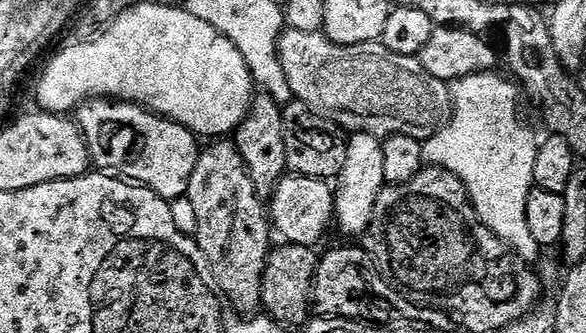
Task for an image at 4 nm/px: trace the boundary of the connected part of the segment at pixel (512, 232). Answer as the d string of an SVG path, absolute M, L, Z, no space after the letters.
M494 71L478 72L451 84L451 118L442 130L433 134L433 138L422 141L423 163L444 168L449 170L449 174L456 176L465 186L467 197L471 199L481 223L503 239L516 256L535 262L541 255L541 249L537 238L529 234L529 222L525 222L525 206L532 188L535 187L533 166L537 163L540 141L535 140L534 134L523 125L523 120L519 117L521 89L518 83L512 82L506 75L495 75Z

